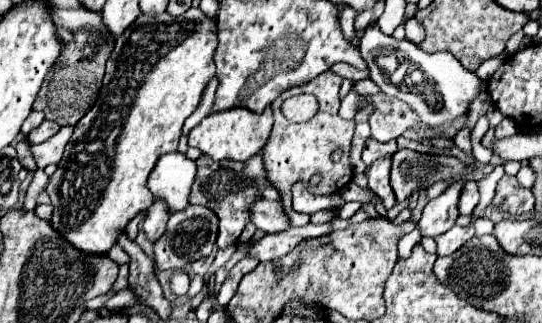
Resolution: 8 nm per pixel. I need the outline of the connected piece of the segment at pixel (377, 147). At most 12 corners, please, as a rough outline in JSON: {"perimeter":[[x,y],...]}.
{"perimeter":[[373,137],[365,141],[363,161],[371,165],[373,159],[393,155],[397,143],[379,143]]}

